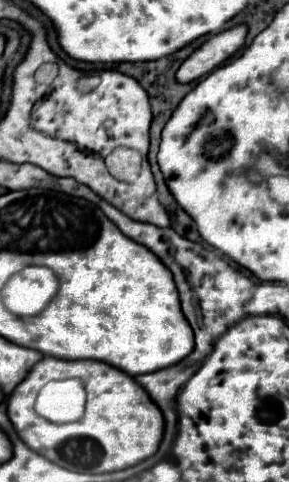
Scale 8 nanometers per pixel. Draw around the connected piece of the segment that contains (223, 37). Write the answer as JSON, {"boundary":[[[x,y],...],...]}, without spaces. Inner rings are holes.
{"boundary":[[[238,25],[234,29],[222,31],[214,35],[210,41],[206,41],[198,51],[194,51],[176,71],[178,83],[192,83],[204,75],[208,75],[212,69],[228,61],[244,43],[246,27]]]}

